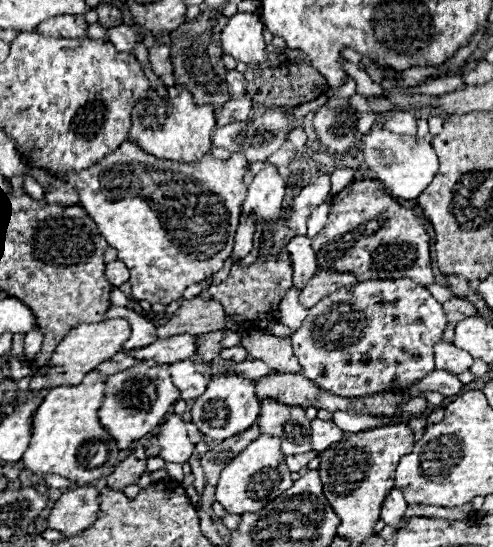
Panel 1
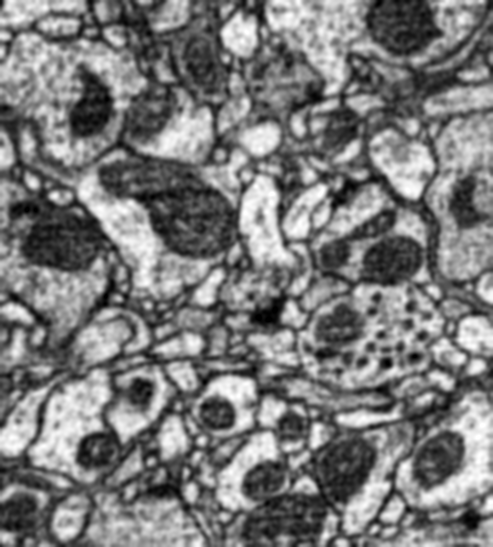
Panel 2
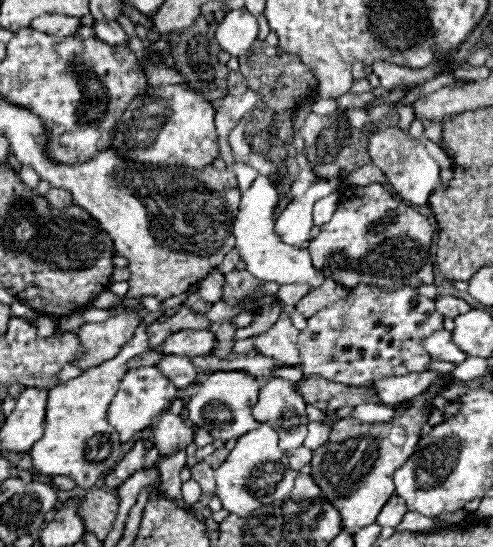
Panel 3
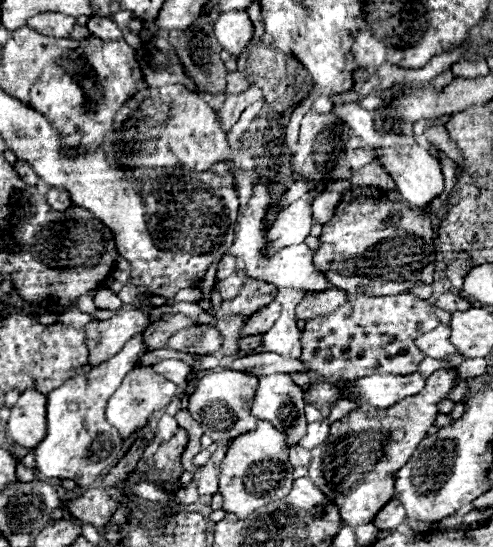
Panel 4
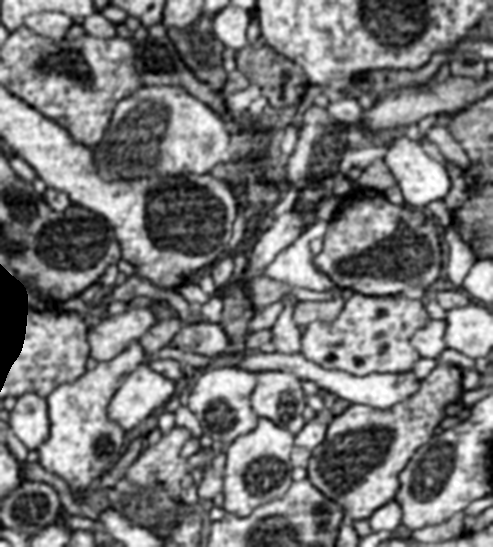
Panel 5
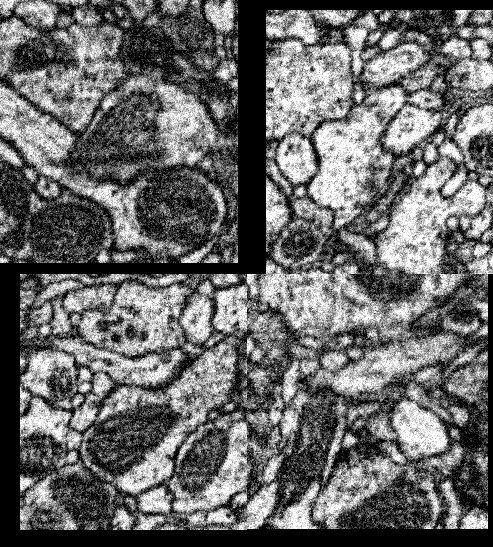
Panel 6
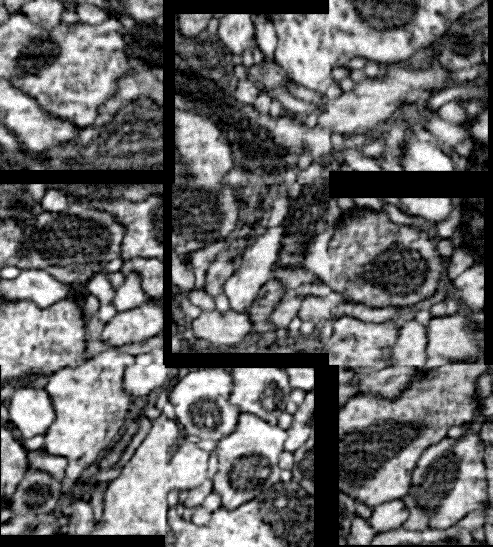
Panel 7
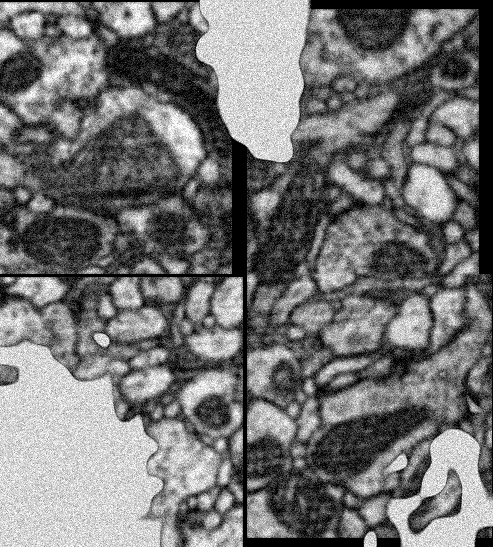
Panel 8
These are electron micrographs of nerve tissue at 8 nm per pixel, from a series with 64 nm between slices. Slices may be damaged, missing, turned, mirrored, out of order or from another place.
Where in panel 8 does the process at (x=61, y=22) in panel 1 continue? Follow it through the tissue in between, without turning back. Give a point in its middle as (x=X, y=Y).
(x=30, y=26)

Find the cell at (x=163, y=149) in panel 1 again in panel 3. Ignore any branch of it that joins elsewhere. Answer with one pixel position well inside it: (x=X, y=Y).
(x=175, y=125)

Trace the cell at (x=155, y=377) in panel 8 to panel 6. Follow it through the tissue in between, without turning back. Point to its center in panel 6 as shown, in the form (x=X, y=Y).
(x=412, y=125)

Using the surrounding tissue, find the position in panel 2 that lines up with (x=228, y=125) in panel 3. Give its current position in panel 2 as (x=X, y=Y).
(x=228, y=125)

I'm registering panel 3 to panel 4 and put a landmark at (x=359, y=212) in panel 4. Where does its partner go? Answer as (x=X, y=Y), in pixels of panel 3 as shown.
(x=359, y=212)

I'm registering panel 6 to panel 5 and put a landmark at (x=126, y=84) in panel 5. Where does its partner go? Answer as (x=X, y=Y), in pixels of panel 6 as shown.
(x=117, y=73)

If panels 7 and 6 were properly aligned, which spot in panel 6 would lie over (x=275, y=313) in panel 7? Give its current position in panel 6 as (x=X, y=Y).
(x=41, y=307)

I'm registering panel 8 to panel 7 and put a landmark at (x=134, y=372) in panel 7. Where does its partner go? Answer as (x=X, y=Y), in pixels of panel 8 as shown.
(x=130, y=387)

